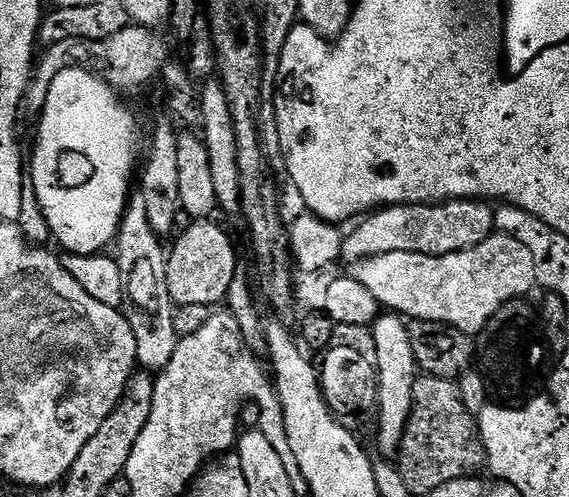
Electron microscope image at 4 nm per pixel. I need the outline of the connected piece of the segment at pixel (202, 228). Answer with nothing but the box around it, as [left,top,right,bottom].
[168,219,240,308]

